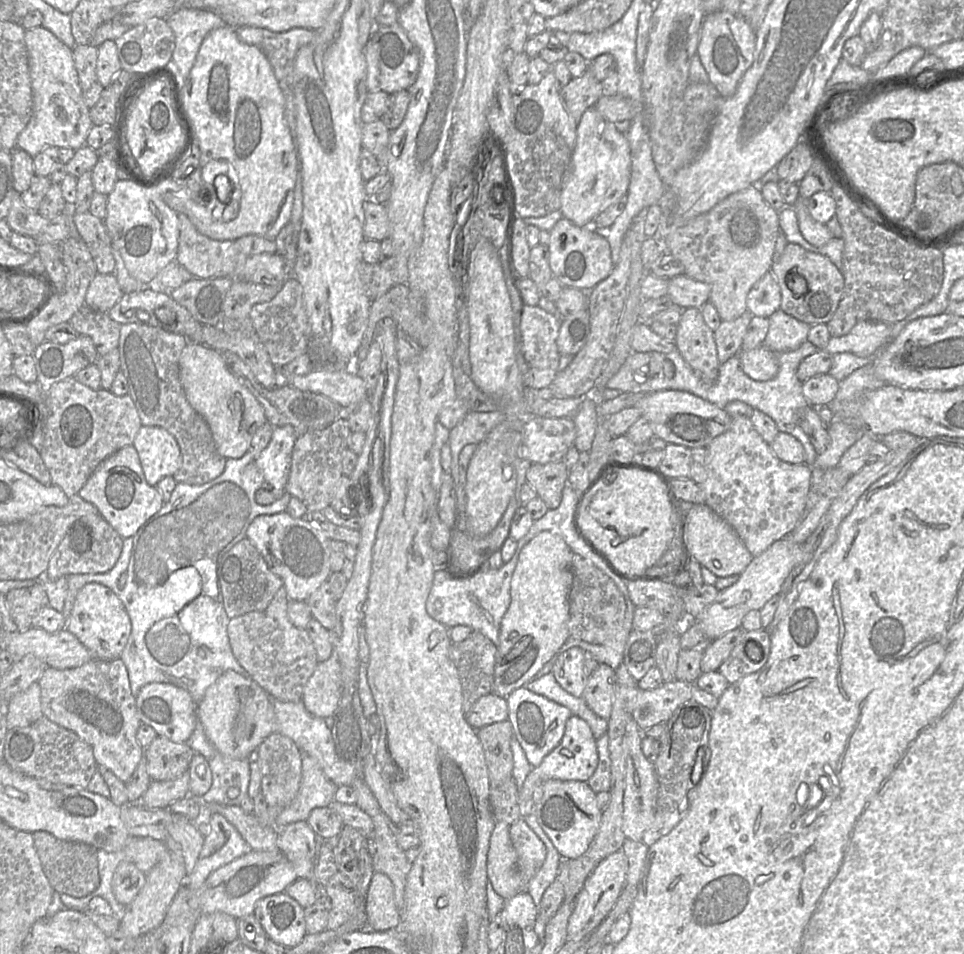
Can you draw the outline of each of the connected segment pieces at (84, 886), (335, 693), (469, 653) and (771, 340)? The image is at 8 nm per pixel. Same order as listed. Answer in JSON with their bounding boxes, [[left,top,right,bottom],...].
[[32,831,98,898],[302,650,343,719],[449,631,497,713],[762,309,812,352]]

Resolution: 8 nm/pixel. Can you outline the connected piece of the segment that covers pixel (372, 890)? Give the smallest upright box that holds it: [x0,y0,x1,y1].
[366,872,400,931]

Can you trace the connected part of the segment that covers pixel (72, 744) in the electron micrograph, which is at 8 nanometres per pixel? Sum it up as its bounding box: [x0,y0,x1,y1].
[4,716,97,788]

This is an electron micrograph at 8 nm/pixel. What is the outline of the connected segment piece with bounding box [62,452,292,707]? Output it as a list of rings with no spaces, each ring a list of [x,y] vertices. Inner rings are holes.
[[[247,452],[239,459],[227,459],[225,469],[223,473],[216,479],[203,484],[203,485],[189,485],[186,483],[177,483],[175,486],[170,500],[167,503],[164,503],[162,508],[153,515],[134,535],[132,538],[124,539],[123,540],[123,548],[120,554],[120,557],[118,561],[116,562],[115,566],[108,572],[102,573],[102,574],[73,574],[66,577],[67,581],[67,595],[64,602],[64,608],[62,610],[62,614],[67,621],[68,618],[71,615],[73,605],[75,598],[77,596],[78,591],[89,583],[98,583],[101,585],[104,585],[111,589],[116,596],[120,599],[120,601],[123,603],[125,610],[129,616],[130,622],[131,622],[131,634],[129,636],[129,639],[120,655],[120,658],[123,663],[125,664],[128,676],[129,676],[129,682],[130,682],[130,688],[132,691],[132,695],[136,697],[138,693],[140,692],[140,689],[152,682],[161,682],[161,683],[170,683],[177,687],[183,688],[187,690],[194,703],[197,705],[201,702],[203,699],[203,696],[207,690],[207,688],[213,684],[217,678],[222,675],[227,670],[233,670],[237,672],[238,674],[249,676],[247,671],[240,665],[238,660],[235,658],[230,642],[229,637],[227,633],[227,627],[229,624],[230,618],[228,617],[224,606],[223,606],[223,598],[221,595],[220,587],[218,584],[218,574],[217,574],[217,568],[219,561],[221,557],[228,552],[234,545],[236,545],[238,542],[240,542],[242,539],[246,537],[246,532],[249,527],[249,525],[252,523],[252,521],[260,515],[272,515],[277,514],[280,512],[284,512],[287,508],[287,505],[291,499],[291,495],[285,490],[286,483],[284,484],[284,493],[282,497],[279,499],[276,499],[270,504],[259,504],[256,500],[256,492],[259,489],[264,489],[264,476],[257,476],[254,480],[251,481],[244,481],[240,480],[239,473],[240,465],[245,464],[246,462],[249,462],[249,460],[256,459],[258,456],[257,454],[249,453]],[[123,574],[126,574],[126,580],[125,580],[125,586],[123,588],[119,587],[119,578]]]

